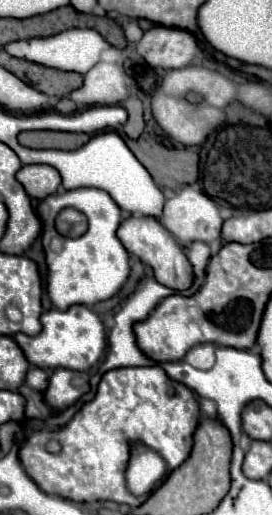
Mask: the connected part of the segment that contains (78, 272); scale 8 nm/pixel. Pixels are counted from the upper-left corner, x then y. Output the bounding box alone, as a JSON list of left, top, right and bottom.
[37,188,131,310]

